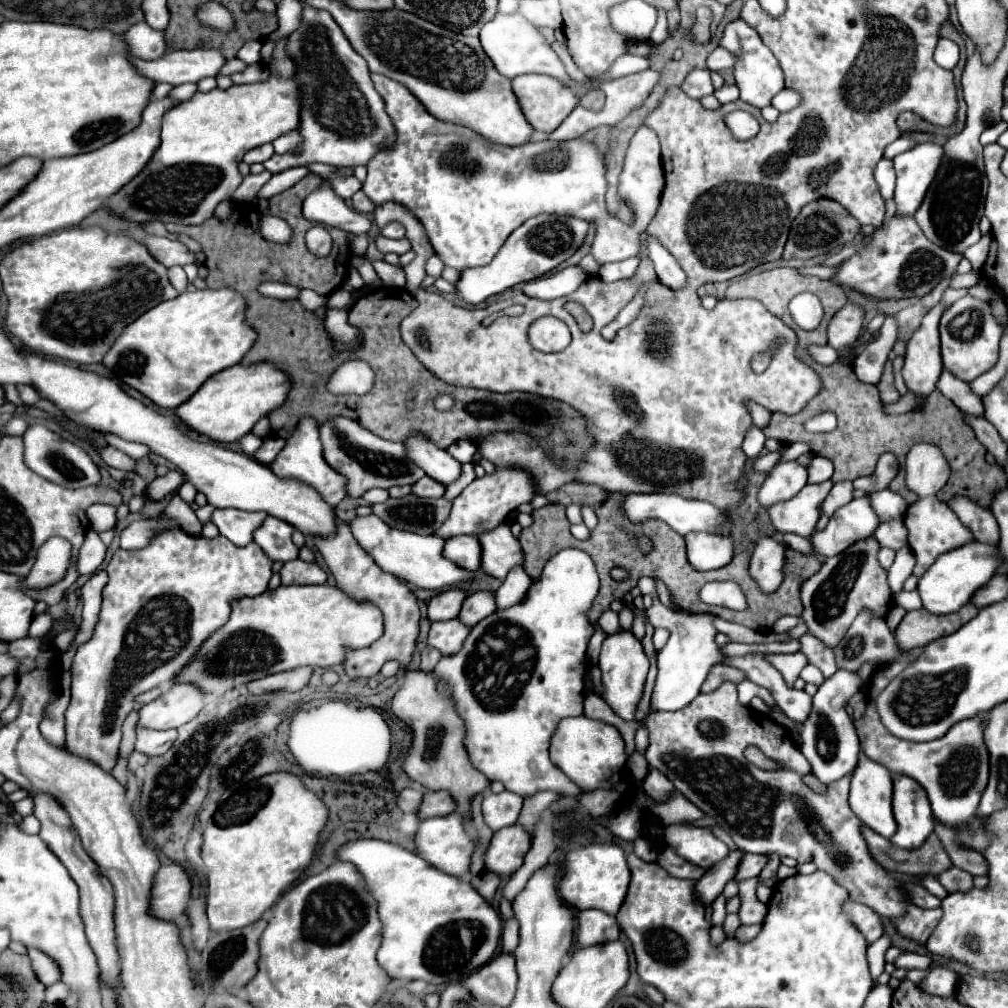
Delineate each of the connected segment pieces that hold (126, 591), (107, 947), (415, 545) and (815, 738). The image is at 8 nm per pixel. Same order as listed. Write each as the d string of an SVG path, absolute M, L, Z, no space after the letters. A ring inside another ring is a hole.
M183 529L159 533L151 545L125 551L119 549L107 565L109 583L103 589L103 607L99 623L91 641L79 645L71 665L71 703L65 711L67 749L75 755L87 757L105 771L111 771L117 761L121 743L121 725L135 705L135 697L159 687L173 683L175 675L187 667L201 643L209 639L231 615L231 601L243 597L255 597L267 591L273 561L261 551L259 545L249 543L237 547L225 537L205 539L193 537Z
M35 795L35 817L41 821L41 833L39 837L49 845L49 849L61 859L61 863L67 867L69 875L73 877L73 881L79 887L79 895L81 895L81 919L85 923L85 935L87 941L93 949L93 953L97 955L97 963L99 963L99 971L103 981L111 983L115 989L119 989L119 953L117 953L117 945L115 945L115 923L113 923L113 887L111 883L99 873L97 865L93 863L93 859L85 853L79 835L75 833L71 819L67 815L67 811L51 797L51 795Z
M357 515L351 521L351 533L355 535L355 541L359 543L359 547L363 547L363 551L367 551L367 555L371 555L383 571L395 575L401 581L413 583L421 589L453 587L457 583L463 583L463 581L471 579L469 571L463 571L461 567L457 567L455 563L451 563L449 559L445 559L441 555L445 541L437 535L425 537L425 535L409 533L409 531L391 529L387 523L383 523L375 515L365 515L365 517Z
M837 671L833 677L825 679L825 683L819 687L817 695L813 697L813 711L809 719L803 723L801 729L801 753L811 763L811 773L825 785L831 785L839 781L841 777L849 775L859 759L859 739L853 727L851 717L845 713L847 701L863 689L863 681L857 673Z

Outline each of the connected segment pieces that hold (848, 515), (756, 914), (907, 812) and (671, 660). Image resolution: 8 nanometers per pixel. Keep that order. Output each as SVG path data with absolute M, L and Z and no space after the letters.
M869 497L853 499L833 513L827 527L821 531L813 531L809 537L813 553L821 559L839 555L849 545L859 539L865 539L875 533L879 527L879 517L875 515Z
M759 877L757 879L745 879L739 883L739 897L741 897L739 919L741 919L741 925L763 923L763 919L767 915L767 905L763 905L755 895L757 885L759 885Z
M905 775L893 779L893 815L897 833L889 839L901 849L919 849L933 833L931 803L923 787Z
M641 577L639 589L641 589L643 595L651 595L651 599L653 599L653 605L647 609L647 615L649 615L651 623L655 627L663 627L671 633L667 645L657 653L659 673L657 673L657 683L655 683L655 689L653 689L653 705L659 711L683 709L685 705L689 705L701 693L701 685L707 679L709 671L715 665L719 665L727 659L721 653L721 647L715 643L717 629L713 625L713 615L711 613L683 615L683 613L677 613L677 611L665 607L657 597L655 581L649 579L649 577Z

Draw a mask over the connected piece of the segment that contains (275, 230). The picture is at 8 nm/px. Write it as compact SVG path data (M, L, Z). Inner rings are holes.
M263 217L261 221L261 235L267 241L275 243L287 243L291 239L291 227L279 217Z

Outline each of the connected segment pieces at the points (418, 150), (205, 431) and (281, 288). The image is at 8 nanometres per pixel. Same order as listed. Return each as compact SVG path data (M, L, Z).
M371 73L375 91L383 97L387 105L387 113L397 129L397 141L393 147L381 151L367 165L369 173L363 183L363 191L375 205L383 205L387 201L401 203L407 207L425 227L427 237L447 267L457 271L465 271L469 267L481 267L489 264L505 239L529 217L539 213L557 213L571 215L579 219L587 219L597 223L597 227L609 227L608 233L597 228L591 246L591 255L599 263L607 261L623 261L629 257L637 257L641 249L641 235L635 227L624 224L616 217L611 217L605 207L605 159L597 145L589 139L577 137L571 141L541 141L527 143L519 147L495 145L481 137L479 133L435 119L407 87L387 79L385 75Z
M273 363L235 365L207 379L189 401L177 407L177 415L201 435L207 435L219 443L233 443L251 433L261 417L267 417L271 411L279 409L289 391L291 379Z
M263 283L259 287L259 293L265 297L275 297L275 299L297 299L301 287L289 285L289 283Z

